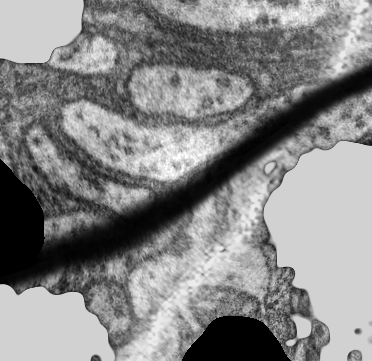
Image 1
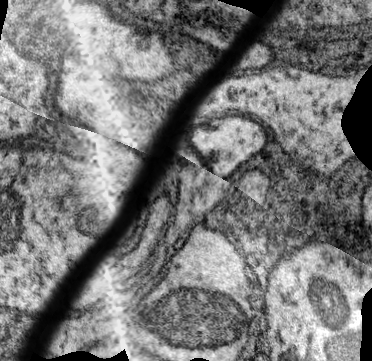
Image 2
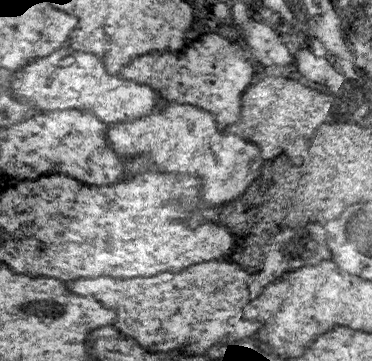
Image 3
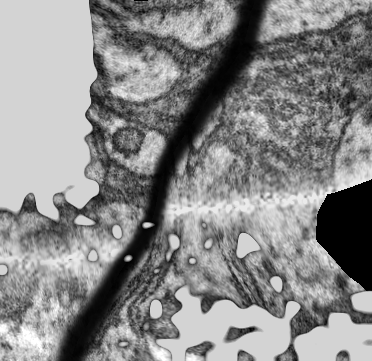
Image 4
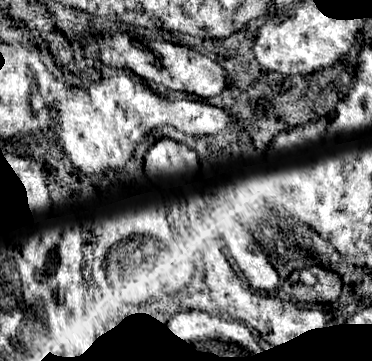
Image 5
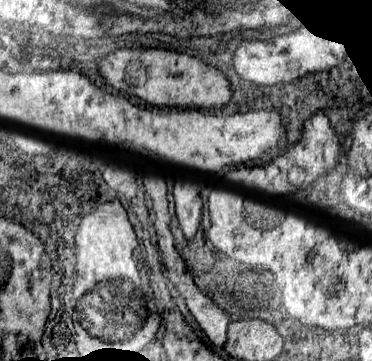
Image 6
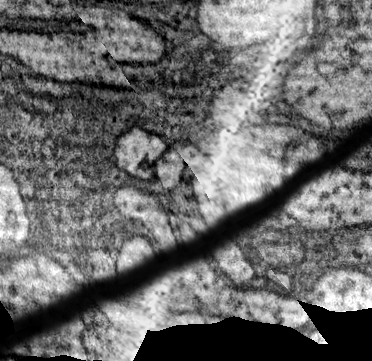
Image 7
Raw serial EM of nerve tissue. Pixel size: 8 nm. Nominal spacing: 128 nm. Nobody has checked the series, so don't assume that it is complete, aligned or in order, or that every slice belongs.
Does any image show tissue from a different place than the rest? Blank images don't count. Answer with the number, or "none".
3

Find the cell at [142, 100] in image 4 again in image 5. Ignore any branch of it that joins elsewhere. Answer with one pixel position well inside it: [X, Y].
[314, 36]

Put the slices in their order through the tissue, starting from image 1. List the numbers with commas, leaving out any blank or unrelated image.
1, 6, 2, 5, 7, 4

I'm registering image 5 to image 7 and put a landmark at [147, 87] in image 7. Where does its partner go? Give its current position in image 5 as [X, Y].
[192, 121]

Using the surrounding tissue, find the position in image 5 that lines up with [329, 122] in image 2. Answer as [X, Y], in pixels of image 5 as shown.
[80, 133]

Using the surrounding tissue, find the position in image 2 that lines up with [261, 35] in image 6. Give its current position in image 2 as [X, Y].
[131, 30]

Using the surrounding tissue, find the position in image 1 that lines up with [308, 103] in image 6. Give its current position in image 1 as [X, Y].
[61, 92]

